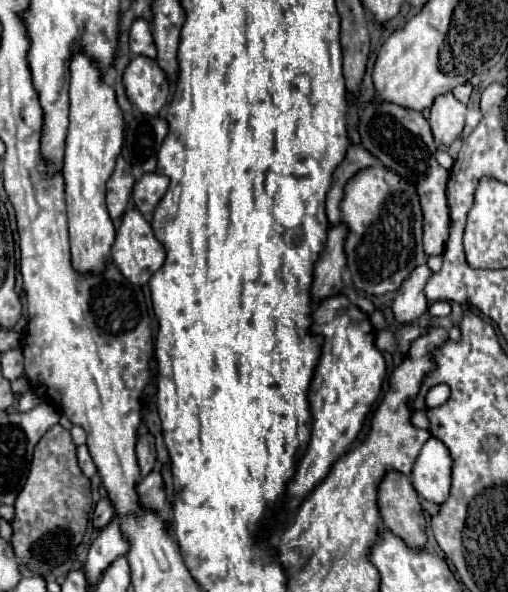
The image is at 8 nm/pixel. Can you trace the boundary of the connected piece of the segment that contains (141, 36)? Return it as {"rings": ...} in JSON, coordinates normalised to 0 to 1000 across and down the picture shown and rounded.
{"rings":[[[283,30],[264,34],[260,51],[256,51],[256,84],[264,91],[307,98],[307,78],[303,78],[303,64],[299,64],[291,34]]]}

